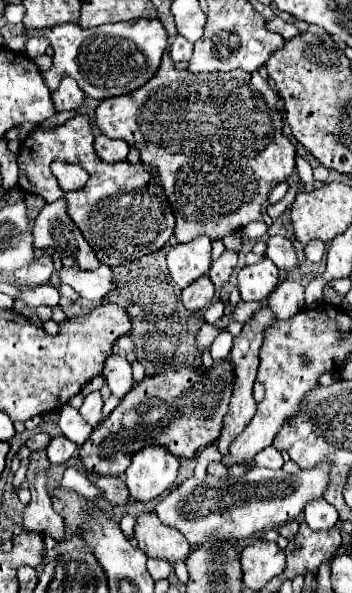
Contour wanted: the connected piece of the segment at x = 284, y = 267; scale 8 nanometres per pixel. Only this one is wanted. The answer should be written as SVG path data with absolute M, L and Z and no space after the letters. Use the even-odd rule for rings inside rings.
M281 235L269 237L265 255L267 255L283 273L293 271L293 269L299 265L299 261L297 261L297 251L295 251L293 243L291 243L287 237L281 237Z

